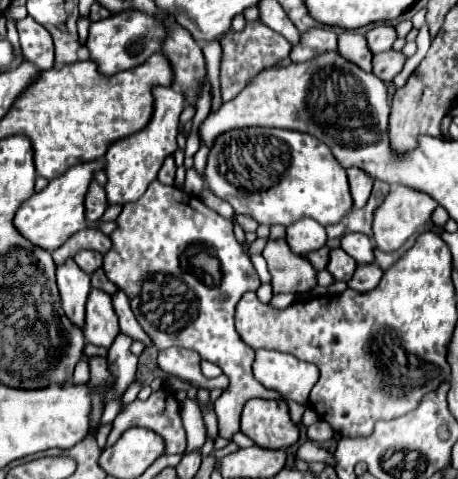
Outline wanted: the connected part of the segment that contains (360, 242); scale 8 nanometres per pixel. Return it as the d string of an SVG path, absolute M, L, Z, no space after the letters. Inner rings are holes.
M345 233L341 239L341 249L349 253L357 263L373 263L375 253L373 253L373 241L363 235L363 233Z

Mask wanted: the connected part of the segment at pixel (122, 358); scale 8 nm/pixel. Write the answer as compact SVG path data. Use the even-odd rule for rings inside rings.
M119 333L113 345L109 347L107 359L109 359L109 367L115 377L115 385L111 391L105 393L105 403L119 397L129 387L129 383L135 379L137 355L131 353L131 345L133 345L133 339L129 339L129 335L125 333Z

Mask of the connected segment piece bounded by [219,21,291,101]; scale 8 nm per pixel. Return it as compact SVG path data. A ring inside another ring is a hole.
M247 21L243 31L231 31L221 39L221 65L219 65L219 83L221 83L221 99L233 99L259 71L277 65L287 59L291 45L285 37L273 33L261 21Z

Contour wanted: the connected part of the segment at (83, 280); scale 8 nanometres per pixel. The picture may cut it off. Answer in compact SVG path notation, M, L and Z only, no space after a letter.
M67 259L61 267L57 267L57 285L61 293L61 305L67 317L83 327L85 323L85 301L91 291L89 275L77 267L73 259Z

